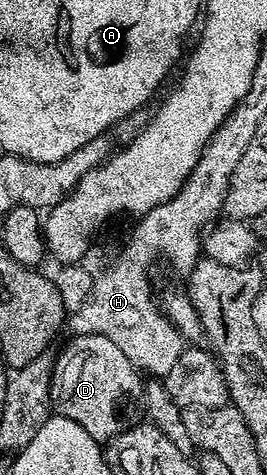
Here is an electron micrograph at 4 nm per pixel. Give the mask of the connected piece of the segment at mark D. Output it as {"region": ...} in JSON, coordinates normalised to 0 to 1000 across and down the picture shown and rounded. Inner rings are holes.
{"region":[[[266,705],[258,714],[262,726],[202,758],[199,815],[187,821],[199,865],[315,897],[352,926],[423,928],[464,899],[461,886],[442,886],[442,865],[479,857],[487,840],[536,840],[536,794],[434,720],[386,707]]]}

